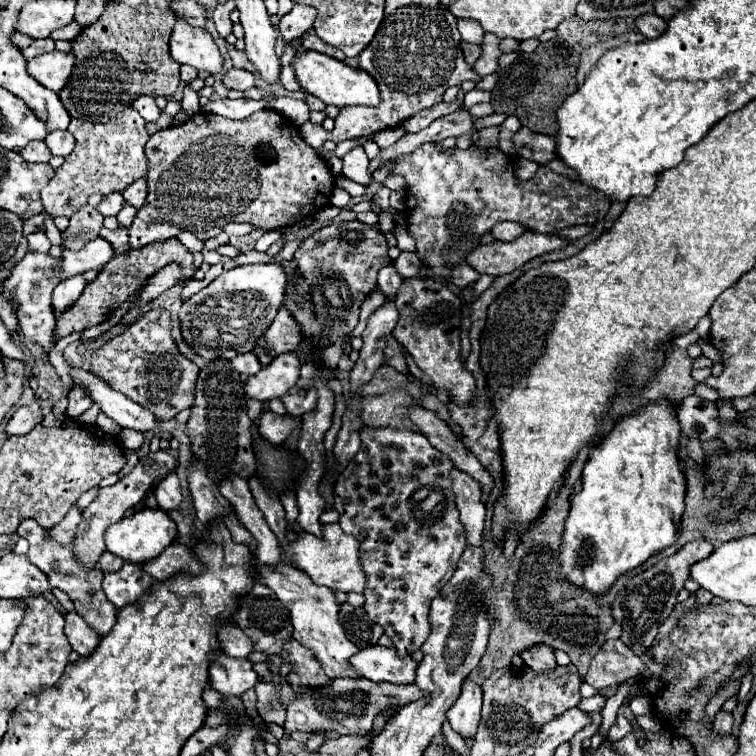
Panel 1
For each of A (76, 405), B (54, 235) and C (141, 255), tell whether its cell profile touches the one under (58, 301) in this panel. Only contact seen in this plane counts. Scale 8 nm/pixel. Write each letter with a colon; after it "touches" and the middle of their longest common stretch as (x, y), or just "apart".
A: apart
B: apart
C: touches (74, 301)

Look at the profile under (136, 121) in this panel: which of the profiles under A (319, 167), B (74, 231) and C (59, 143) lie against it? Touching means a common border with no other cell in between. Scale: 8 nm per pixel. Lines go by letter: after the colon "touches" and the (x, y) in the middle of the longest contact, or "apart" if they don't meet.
A: touches (145, 156)
B: touches (78, 209)
C: touches (74, 142)

